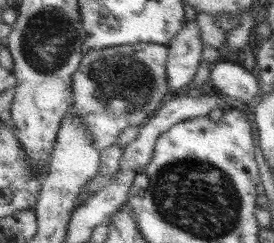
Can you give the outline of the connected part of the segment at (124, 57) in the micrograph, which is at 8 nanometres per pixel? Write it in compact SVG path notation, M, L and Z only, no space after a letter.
M139 42L91 50L73 74L74 105L67 114L83 117L97 150L117 143L129 125L143 125L172 96L168 84L169 45Z

